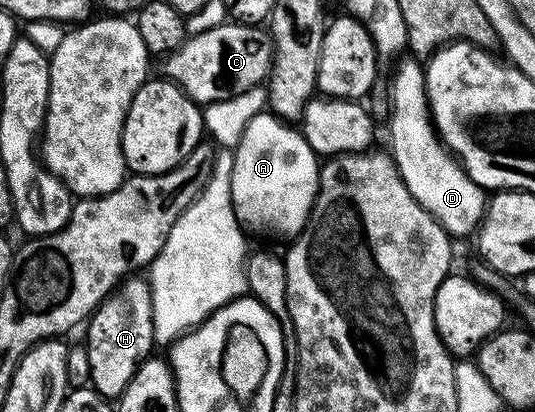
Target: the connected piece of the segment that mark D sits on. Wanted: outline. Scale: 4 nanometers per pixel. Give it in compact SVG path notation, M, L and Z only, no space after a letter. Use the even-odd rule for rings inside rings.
M406 56L406 59L394 70L394 79L388 87L388 119L390 118L390 147L394 163L398 165L400 176L412 192L412 196L420 203L428 213L443 226L447 234L473 235L478 229L478 223L486 214L488 201L487 191L483 190L471 180L462 170L462 165L457 158L450 153L438 137L438 131L434 129L434 123L430 116L430 102L426 98L426 76L424 66L419 59Z

